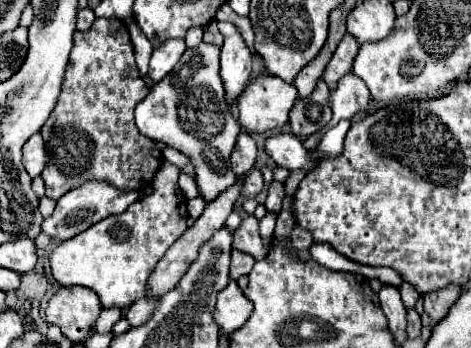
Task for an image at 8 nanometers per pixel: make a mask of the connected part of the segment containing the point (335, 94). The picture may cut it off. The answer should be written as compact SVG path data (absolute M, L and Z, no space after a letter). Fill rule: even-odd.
M348 73L346 77L340 79L338 87L330 93L330 101L332 101L334 115L328 125L334 127L340 119L354 119L358 115L364 115L370 103L370 91L362 79Z

